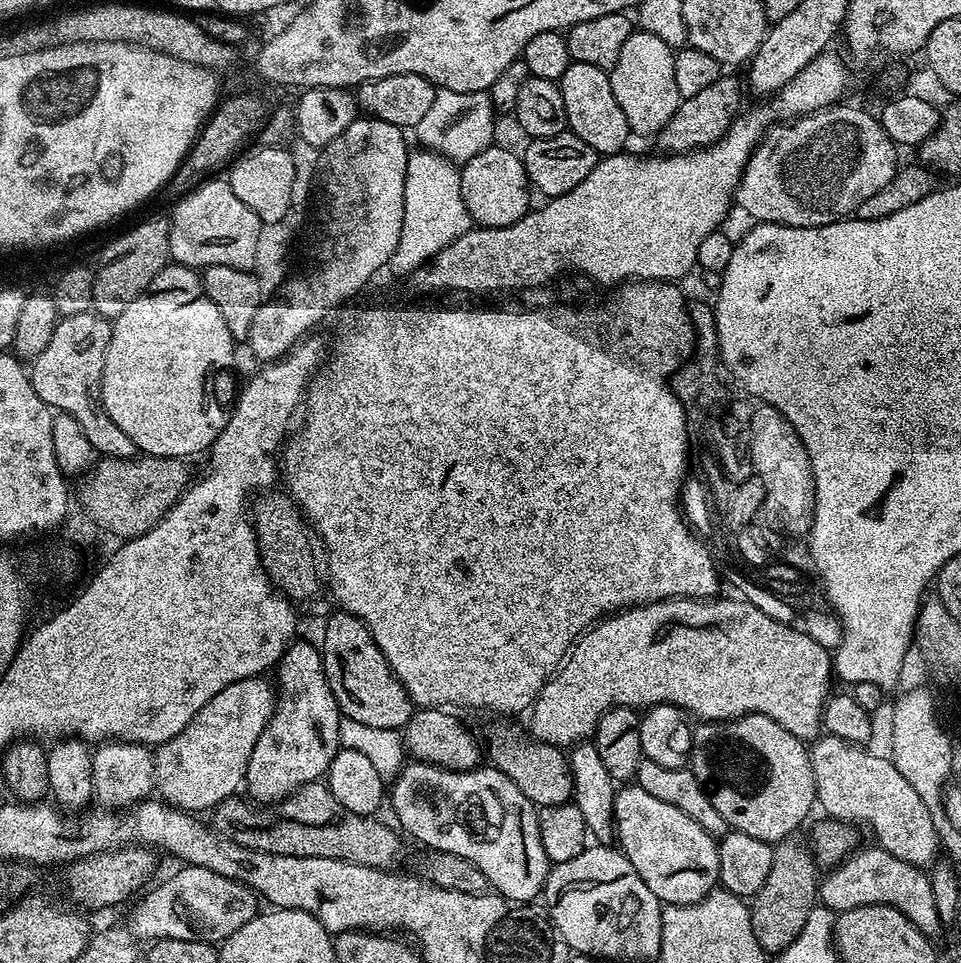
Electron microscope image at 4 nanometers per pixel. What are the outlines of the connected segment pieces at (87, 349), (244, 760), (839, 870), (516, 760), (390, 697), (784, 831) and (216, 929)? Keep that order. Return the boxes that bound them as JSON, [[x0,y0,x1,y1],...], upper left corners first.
[[30,310,137,460],[153,675,274,814],[819,847,942,938],[486,724,572,808],[323,610,414,729],[690,714,817,846],[130,866,258,945]]

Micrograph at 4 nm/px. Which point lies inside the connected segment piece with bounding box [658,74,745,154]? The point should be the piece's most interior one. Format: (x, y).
(702, 119)

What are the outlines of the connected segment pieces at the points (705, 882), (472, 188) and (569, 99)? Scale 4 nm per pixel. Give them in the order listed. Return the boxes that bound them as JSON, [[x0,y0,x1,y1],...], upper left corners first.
[[612,786,720,905],[459,146,530,228],[558,62,630,157]]

